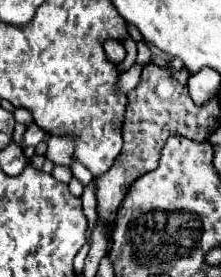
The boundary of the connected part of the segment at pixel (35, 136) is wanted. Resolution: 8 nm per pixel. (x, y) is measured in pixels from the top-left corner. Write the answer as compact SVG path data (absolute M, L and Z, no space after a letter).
M32 123L32 125L28 125L28 129L26 129L24 137L22 137L22 147L28 147L28 145L36 147L40 141L46 139L46 135L48 133L44 133L44 129L40 129L36 123Z

